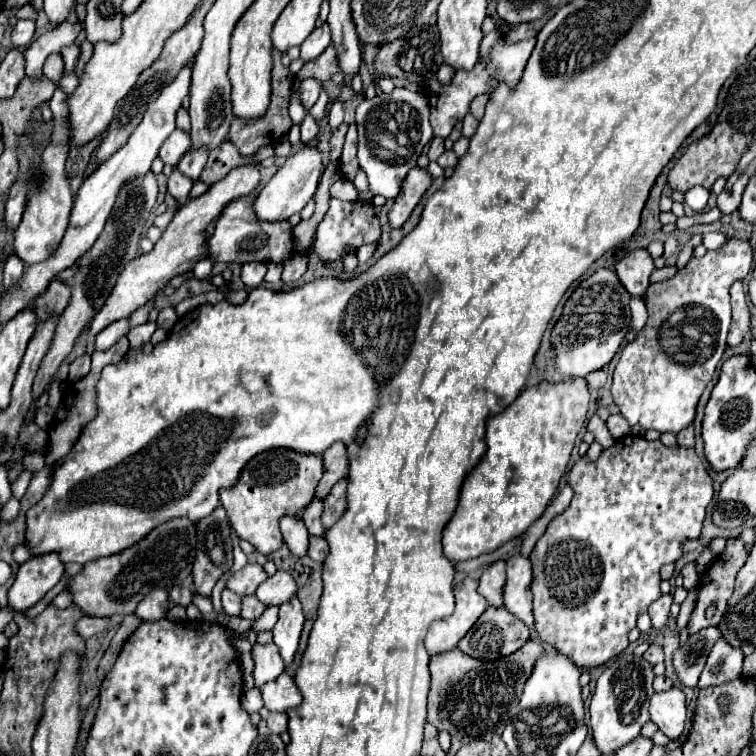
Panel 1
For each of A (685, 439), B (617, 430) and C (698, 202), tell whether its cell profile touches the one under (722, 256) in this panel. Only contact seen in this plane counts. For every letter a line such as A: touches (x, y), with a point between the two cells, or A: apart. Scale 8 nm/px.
A: touches (684, 428)
B: touches (624, 417)
C: apart

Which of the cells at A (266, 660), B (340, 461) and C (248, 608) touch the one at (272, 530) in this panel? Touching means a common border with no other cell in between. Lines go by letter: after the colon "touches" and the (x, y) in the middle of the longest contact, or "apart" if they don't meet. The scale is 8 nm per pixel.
A: apart
B: touches (320, 477)
C: apart

